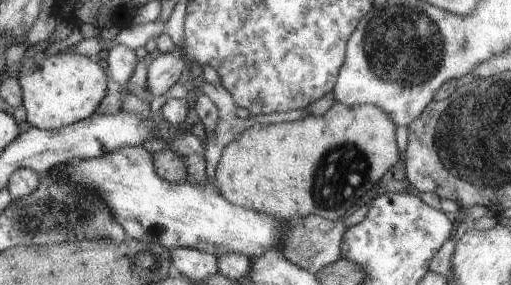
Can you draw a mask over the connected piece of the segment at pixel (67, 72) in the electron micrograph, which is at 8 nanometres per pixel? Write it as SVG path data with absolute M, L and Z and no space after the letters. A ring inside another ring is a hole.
M55 49L34 54L21 65L17 78L23 97L21 106L26 110L25 122L30 127L55 130L90 117L105 96L109 79L106 70L97 64L95 57L85 58L73 53L58 54Z

